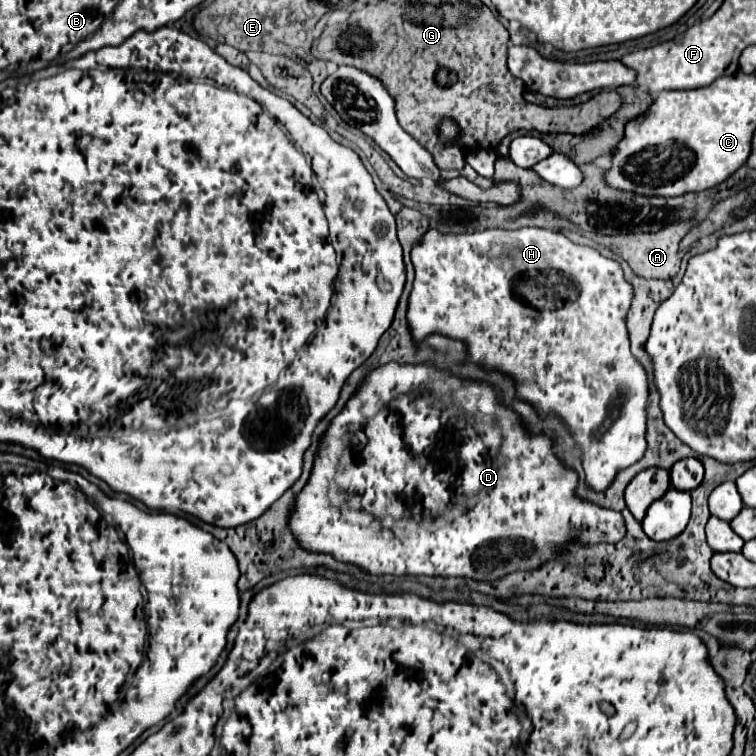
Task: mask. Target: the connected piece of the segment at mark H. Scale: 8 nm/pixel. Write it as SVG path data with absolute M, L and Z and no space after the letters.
M430 228L428 234L424 234L424 238L420 238L420 242L416 242L416 246L412 248L412 264L416 270L416 280L414 280L414 288L408 296L406 320L408 320L412 340L416 344L424 342L432 334L442 334L452 340L462 340L468 348L468 362L477 362L484 364L488 369L494 368L504 374L510 374L516 384L516 398L518 400L526 400L528 404L532 404L540 418L556 414L560 418L560 422L564 426L568 426L570 436L582 448L582 468L584 468L586 484L596 492L604 492L612 484L612 478L616 478L616 474L620 470L624 470L624 468L640 462L640 458L644 458L644 452L648 448L644 434L646 434L650 390L648 390L648 376L646 376L644 366L630 352L630 338L628 338L628 328L626 328L626 314L628 314L628 306L632 302L634 288L624 278L624 270L616 260L602 256L596 248L568 240L562 232L552 232L546 228L520 228L520 230L512 230L512 232L508 232L508 230L482 230L482 232L460 232L460 234L454 234L454 232L444 234L436 228Z

